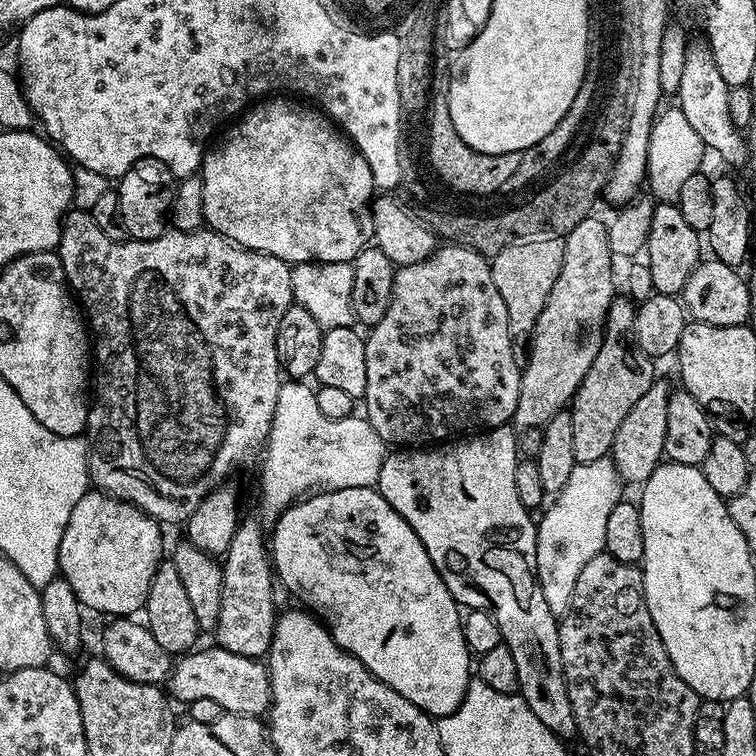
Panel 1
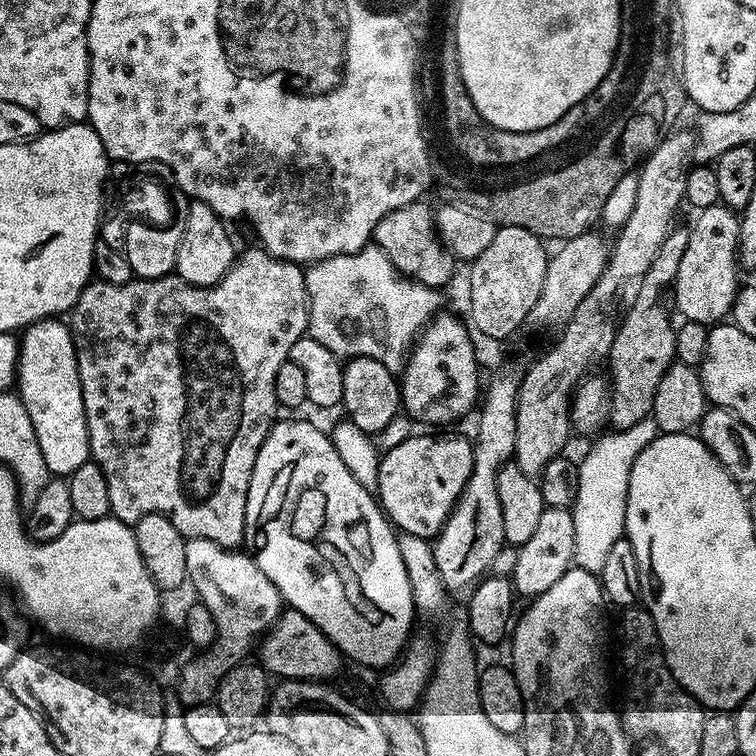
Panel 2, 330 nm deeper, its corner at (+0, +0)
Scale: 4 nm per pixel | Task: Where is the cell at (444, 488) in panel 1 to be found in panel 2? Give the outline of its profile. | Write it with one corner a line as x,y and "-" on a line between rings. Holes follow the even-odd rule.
411,434
404,442
399,442
398,446
381,455
378,482
374,492
380,507
384,509
384,515
400,532
424,536
428,531
431,533
440,529
448,521
452,505
464,493
464,487
470,478
474,444
471,439
468,440
463,440
460,436
444,436
439,440
436,436

